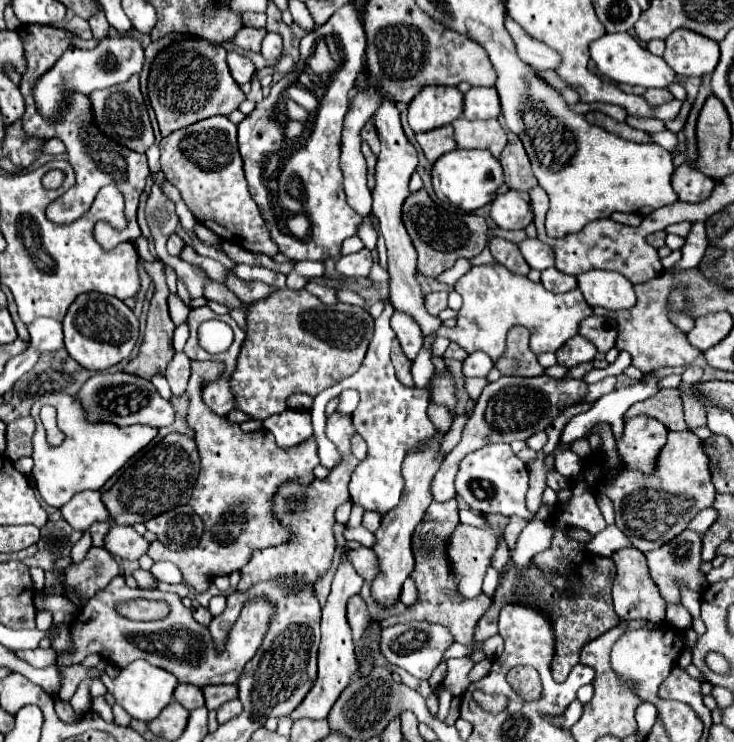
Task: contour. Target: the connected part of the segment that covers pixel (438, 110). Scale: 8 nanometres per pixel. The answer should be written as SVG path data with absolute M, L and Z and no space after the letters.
M426 86L408 106L408 124L414 132L428 132L452 124L462 116L462 94L454 86Z

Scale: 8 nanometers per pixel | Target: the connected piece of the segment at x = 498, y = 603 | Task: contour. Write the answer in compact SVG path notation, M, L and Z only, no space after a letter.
M584 552L586 560L578 566L578 590L574 592L574 596L566 598L562 596L552 584L550 580L544 576L544 572L540 568L536 568L532 562L528 562L524 568L518 568L514 564L514 560L508 562L508 570L502 574L502 582L492 598L492 606L490 610L486 610L486 614L482 616L482 620L476 626L476 642L484 640L488 636L498 634L498 612L502 606L506 604L522 604L522 606L530 606L530 608L538 608L540 612L546 612L546 616L552 622L552 630L554 630L554 638L556 638L556 652L554 652L554 660L552 660L552 676L556 682L564 682L572 670L572 666L578 664L578 656L580 650L586 642L602 636L604 632L608 632L610 628L622 624L624 620L616 616L614 608L612 608L612 582L616 576L616 568L612 558L604 558L604 556L596 556L592 552Z

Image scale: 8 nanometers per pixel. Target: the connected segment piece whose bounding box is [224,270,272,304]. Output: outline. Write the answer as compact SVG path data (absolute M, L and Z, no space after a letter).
M228 270L226 272L226 280L224 280L224 284L226 284L226 288L228 290L232 290L242 302L256 302L256 300L260 300L260 298L266 298L270 292L272 292L272 288L268 286L268 284L262 284L262 282L242 282L242 278L238 278L232 270Z

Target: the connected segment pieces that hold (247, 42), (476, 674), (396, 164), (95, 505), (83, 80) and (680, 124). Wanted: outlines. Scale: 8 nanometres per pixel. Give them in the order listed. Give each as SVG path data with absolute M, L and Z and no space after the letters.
M244 26L244 28L238 32L238 36L234 36L232 42L234 42L236 46L244 48L244 50L260 52L260 44L262 44L264 36L266 36L266 30L264 30L264 28L258 30L258 28L246 28L246 26Z
M482 660L482 662L474 664L474 668L470 670L470 680L474 682L474 680L484 678L490 672L490 668L492 668L492 660Z
M384 100L382 108L378 108L378 112L372 116L372 120L376 124L376 132L382 142L382 150L378 154L378 164L376 164L376 188L372 192L372 198L374 198L372 214L380 220L380 234L384 236L386 248L388 248L390 300L396 310L402 310L402 312L408 312L410 316L414 316L414 320L420 324L424 336L428 336L442 326L442 320L436 316L430 316L424 308L424 298L422 298L420 286L416 282L416 250L406 234L404 224L402 224L402 202L410 194L408 182L416 170L418 156L400 126L400 112L396 110L394 102Z
M84 490L74 494L72 500L60 508L60 512L72 528L82 532L88 530L92 522L110 520L110 514L106 512L106 506L102 504L98 490Z
M128 34L108 36L94 50L68 48L66 54L62 54L62 58L54 64L54 68L50 68L50 72L46 72L36 82L36 88L34 88L36 106L38 106L42 116L50 118L58 110L58 104L62 102L64 90L78 90L78 92L90 94L98 88L108 88L108 86L120 84L120 82L128 80L132 74L138 74L142 68L142 62L144 62L142 44L138 38L128 36Z
M684 102L684 106L682 106L680 114L678 114L674 120L668 120L668 122L664 122L664 124L666 124L666 128L668 128L668 130L672 130L672 132L680 132L680 130L684 128L684 124L686 124L688 112L690 112L690 104L688 104L688 102Z

